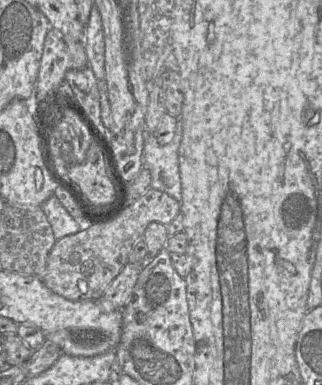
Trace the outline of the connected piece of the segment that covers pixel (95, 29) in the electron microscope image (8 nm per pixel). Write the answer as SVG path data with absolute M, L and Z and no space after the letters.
M96 5L93 6L84 31L84 48L88 65L99 85L106 85L105 37L102 18Z

